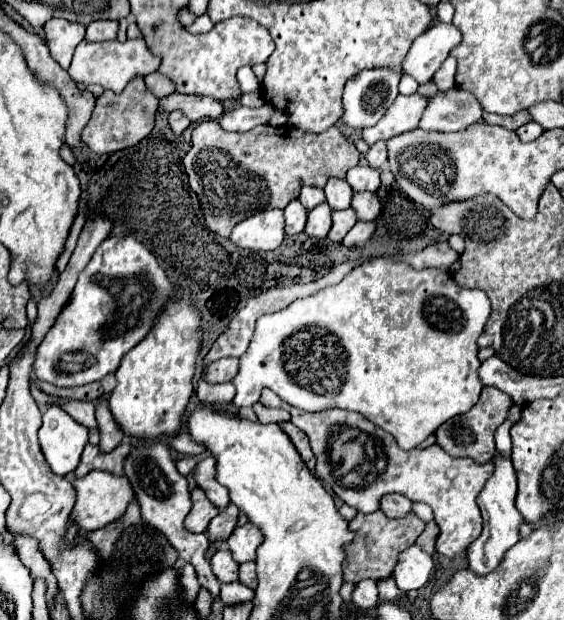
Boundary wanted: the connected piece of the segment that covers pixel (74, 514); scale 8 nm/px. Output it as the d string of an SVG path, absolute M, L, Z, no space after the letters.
M91 471L85 477L71 475L71 483L75 487L77 499L75 499L75 507L69 515L69 523L75 523L79 527L79 531L83 531L83 533L95 531L101 525L107 525L109 521L119 519L125 513L129 501L135 499L135 493L127 481L127 477L117 477L107 471Z

